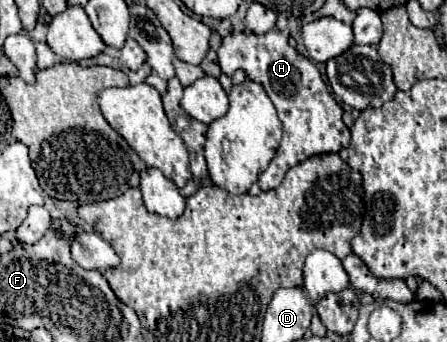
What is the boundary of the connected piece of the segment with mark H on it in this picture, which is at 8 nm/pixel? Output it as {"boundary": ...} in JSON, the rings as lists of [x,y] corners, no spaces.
{"boundary":[[[269,31],[267,35],[253,33],[231,33],[223,39],[217,51],[221,71],[233,75],[237,69],[245,69],[247,77],[261,83],[271,97],[279,119],[283,123],[281,145],[271,159],[269,167],[259,177],[259,187],[263,191],[279,187],[285,173],[297,163],[319,155],[319,153],[339,153],[349,147],[351,133],[343,123],[343,109],[329,93],[319,69],[301,53],[297,53],[289,43],[287,35],[281,31]]]}

